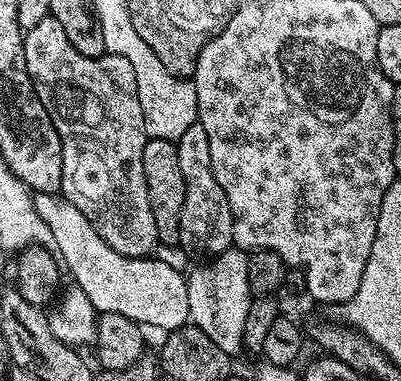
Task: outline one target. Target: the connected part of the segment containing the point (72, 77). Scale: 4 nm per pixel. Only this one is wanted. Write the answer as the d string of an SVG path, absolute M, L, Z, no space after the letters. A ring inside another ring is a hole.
M51 16L39 20L39 24L35 24L35 28L24 31L24 36L27 72L33 81L33 90L37 94L37 99L43 104L43 108L47 108L47 116L51 116L51 120L55 124L55 132L61 138L63 180L61 181L60 193L87 216L87 220L94 226L95 231L115 252L135 258L152 255L156 251L153 249L158 249L159 243L155 232L155 216L151 216L151 200L147 196L147 180L143 180L143 148L147 141L147 135L145 133L145 121L143 120L143 108L139 104L139 88L135 84L135 68L131 68L131 63L128 60L123 60L123 56L109 54L99 58L88 58L79 52L75 52L71 40L67 40L67 32L63 32L59 20L55 20Z

